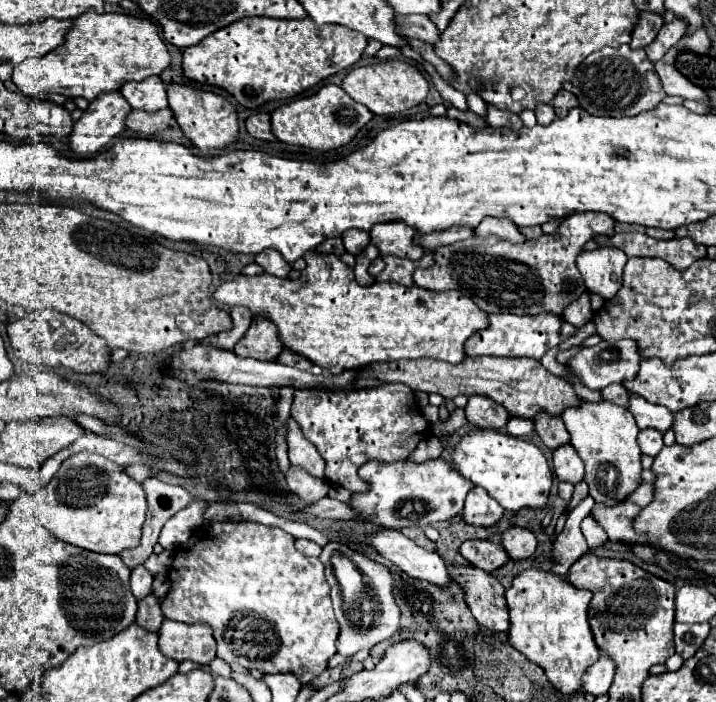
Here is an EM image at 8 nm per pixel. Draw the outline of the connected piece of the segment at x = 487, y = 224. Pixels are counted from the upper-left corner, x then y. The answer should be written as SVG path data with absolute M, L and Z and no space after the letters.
M484 218L476 228L474 228L474 236L478 238L500 238L500 240L508 240L512 244L524 244L526 236L518 230L518 226L510 220L510 218Z

